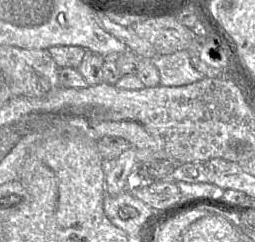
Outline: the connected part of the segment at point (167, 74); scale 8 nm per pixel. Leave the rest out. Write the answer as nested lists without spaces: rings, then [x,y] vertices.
[[[188,50],[167,55],[155,55],[152,62],[159,71],[161,86],[188,85],[205,77],[191,64]]]

